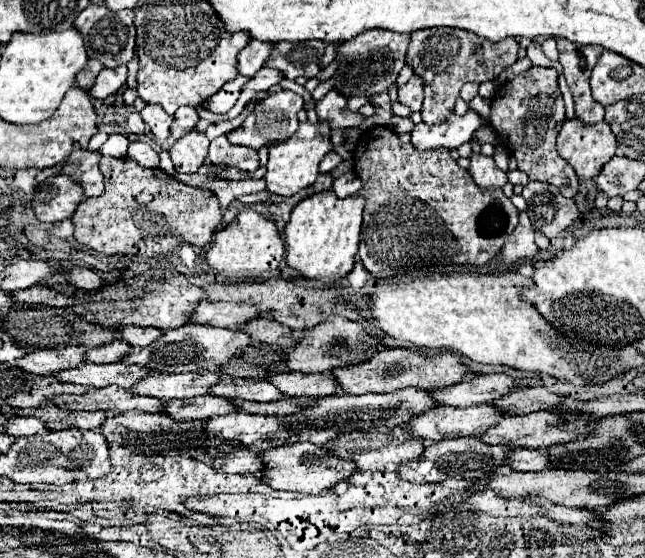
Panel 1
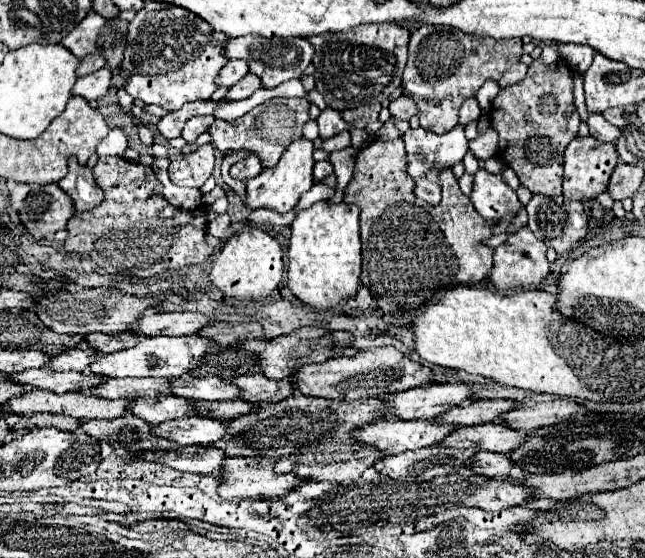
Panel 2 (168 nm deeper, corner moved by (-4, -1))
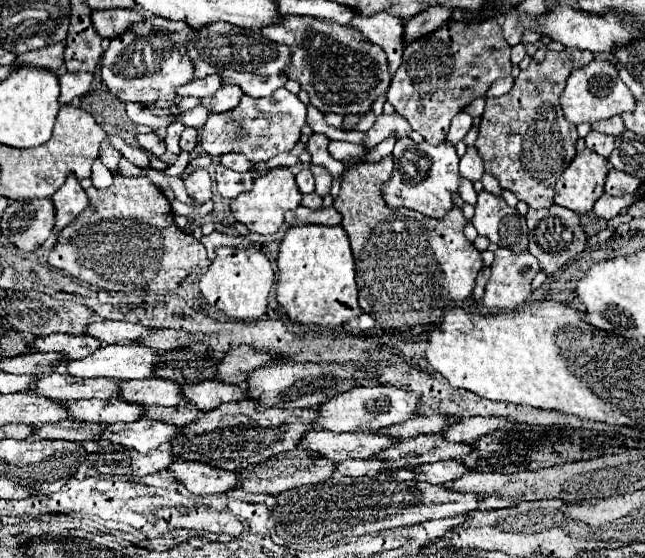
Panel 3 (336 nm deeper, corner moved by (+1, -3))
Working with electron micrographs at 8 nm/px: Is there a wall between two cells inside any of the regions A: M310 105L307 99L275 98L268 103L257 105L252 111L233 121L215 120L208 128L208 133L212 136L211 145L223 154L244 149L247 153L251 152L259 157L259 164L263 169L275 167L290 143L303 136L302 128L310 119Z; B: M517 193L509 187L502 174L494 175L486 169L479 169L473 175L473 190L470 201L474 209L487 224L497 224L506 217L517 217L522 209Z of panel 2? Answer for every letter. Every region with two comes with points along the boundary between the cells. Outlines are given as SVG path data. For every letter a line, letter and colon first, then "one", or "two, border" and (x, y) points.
A: one
B: one

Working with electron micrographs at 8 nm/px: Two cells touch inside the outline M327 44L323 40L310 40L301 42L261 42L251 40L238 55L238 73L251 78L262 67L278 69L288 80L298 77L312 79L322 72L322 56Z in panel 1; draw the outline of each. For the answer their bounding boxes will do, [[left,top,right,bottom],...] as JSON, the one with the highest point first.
[[238,40,274,78],[265,40,327,80]]

